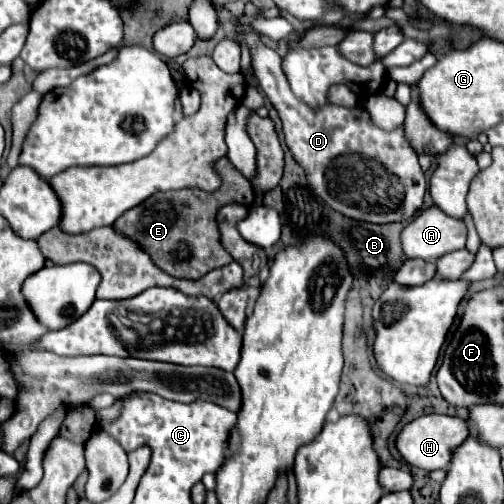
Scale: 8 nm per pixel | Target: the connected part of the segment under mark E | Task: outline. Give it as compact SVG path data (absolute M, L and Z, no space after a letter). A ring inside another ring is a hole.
M226 157L216 161L214 169L218 171L222 185L220 189L206 193L202 189L180 189L180 191L164 191L154 193L144 203L128 209L114 225L116 233L128 235L128 239L136 241L152 261L172 277L182 279L200 279L208 271L224 267L232 263L230 253L220 245L220 233L216 227L216 211L228 203L240 203L252 207L254 189L248 179L244 179Z

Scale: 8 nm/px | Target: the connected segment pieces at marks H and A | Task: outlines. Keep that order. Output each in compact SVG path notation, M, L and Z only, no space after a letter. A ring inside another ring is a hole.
M422 415L410 423L404 425L404 429L396 437L396 449L400 455L406 459L406 463L424 469L424 471L434 471L434 469L446 469L450 463L450 451L458 447L466 437L468 437L468 425L466 421L458 417L448 417L448 415Z
M436 205L424 209L414 221L410 221L402 233L400 233L402 253L406 259L424 259L424 261L436 261L444 253L452 253L456 249L464 249L466 243L466 223L454 217L448 217L444 211L440 211Z

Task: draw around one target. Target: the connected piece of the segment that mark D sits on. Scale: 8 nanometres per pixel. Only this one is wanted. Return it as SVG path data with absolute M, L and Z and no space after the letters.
M212 1L212 7L218 13L226 37L248 47L258 85L278 111L284 125L286 145L296 163L304 167L312 189L332 209L356 221L392 223L410 219L422 207L426 179L418 165L418 155L404 139L404 131L396 129L386 133L370 125L370 117L364 107L346 109L340 105L324 105L322 109L310 111L310 107L298 101L290 91L286 75L282 73L282 57L264 45L260 33L252 27L242 31L238 17L224 5Z

